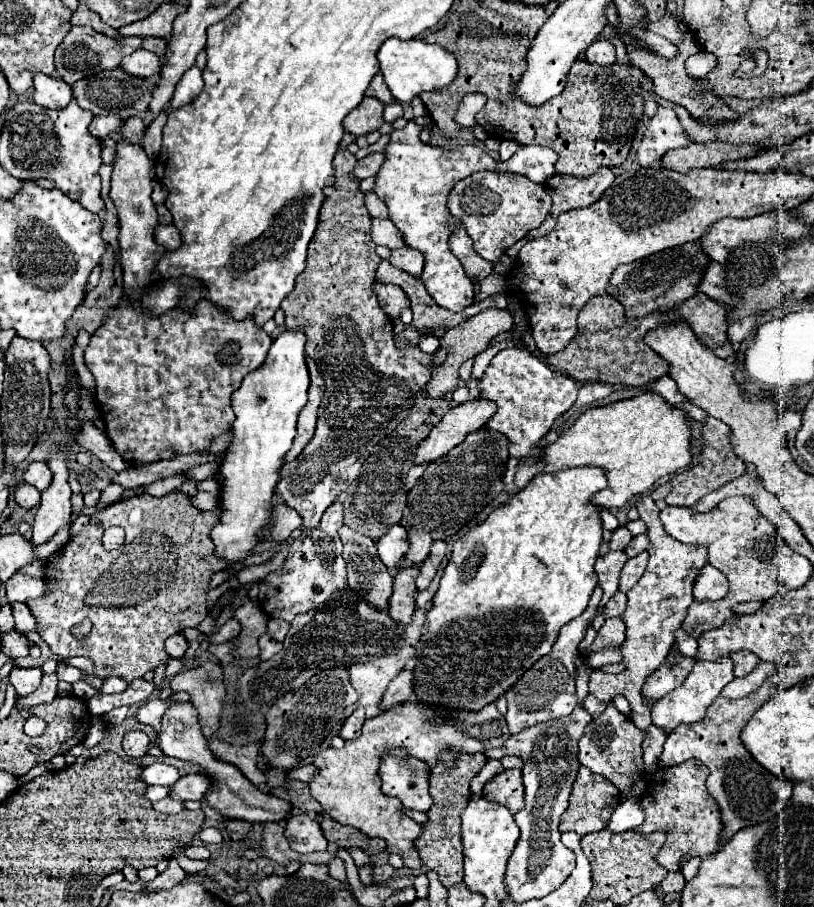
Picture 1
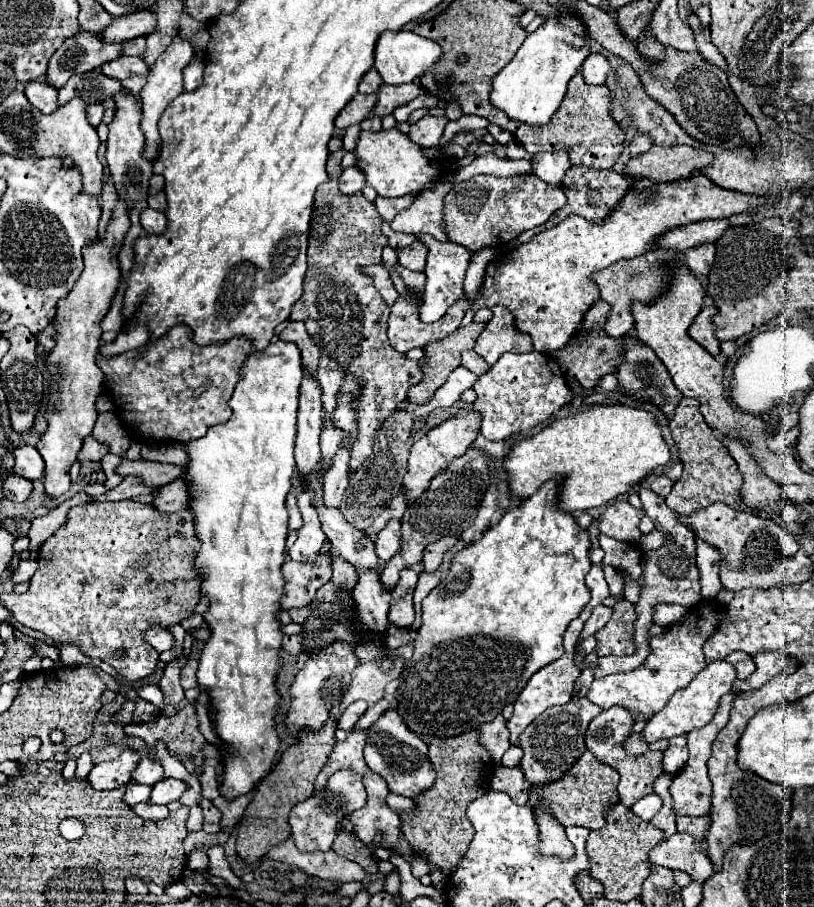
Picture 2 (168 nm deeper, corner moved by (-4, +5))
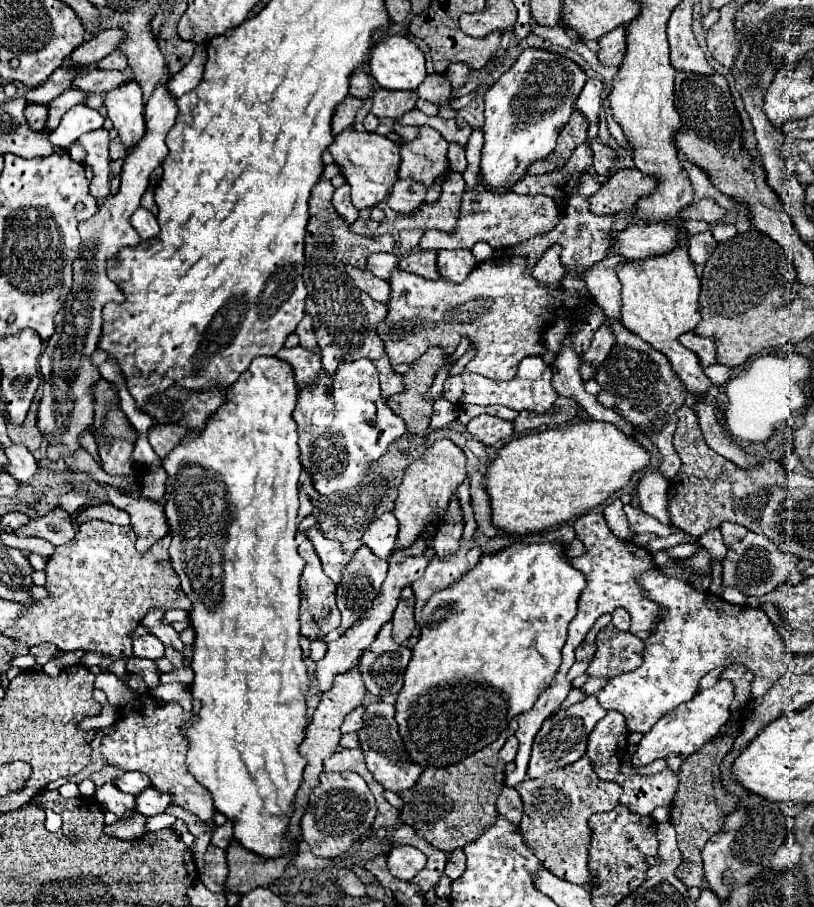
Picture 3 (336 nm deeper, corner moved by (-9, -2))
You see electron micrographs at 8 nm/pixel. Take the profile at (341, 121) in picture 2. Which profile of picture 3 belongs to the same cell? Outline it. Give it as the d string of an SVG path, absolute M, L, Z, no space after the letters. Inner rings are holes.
M348 96L340 106L338 106L338 110L336 110L336 114L334 114L334 118L332 118L332 132L334 132L334 136L338 136L342 130L346 130L346 128L350 128L352 126L352 122L354 122L354 118L356 118L356 112L362 108L362 100L358 100L358 98L354 98L354 96Z

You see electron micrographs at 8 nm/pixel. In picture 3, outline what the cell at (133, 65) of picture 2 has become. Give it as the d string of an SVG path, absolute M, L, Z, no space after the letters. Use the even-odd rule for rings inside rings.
M88 70L74 80L74 88L84 92L110 92L130 80L132 78L120 70Z

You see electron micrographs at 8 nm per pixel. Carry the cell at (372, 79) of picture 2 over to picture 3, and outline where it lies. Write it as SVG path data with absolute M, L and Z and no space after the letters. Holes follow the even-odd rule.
M362 68L354 70L352 74L352 80L350 80L350 94L360 98L360 100L366 100L372 92L372 80L370 80L370 74Z

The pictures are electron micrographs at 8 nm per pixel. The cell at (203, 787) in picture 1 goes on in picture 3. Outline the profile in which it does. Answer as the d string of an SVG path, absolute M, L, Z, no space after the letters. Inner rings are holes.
M146 788L140 796L136 796L136 812L144 816L162 814L172 804L172 796L168 792L158 792L156 788Z

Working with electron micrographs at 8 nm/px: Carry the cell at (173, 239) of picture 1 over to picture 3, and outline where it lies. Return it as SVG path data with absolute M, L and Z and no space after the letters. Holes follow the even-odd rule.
M144 208L136 210L136 214L132 216L132 226L138 230L138 234L140 234L142 240L150 240L150 238L158 236L158 232L160 232L160 224L158 224L156 216L150 214Z

